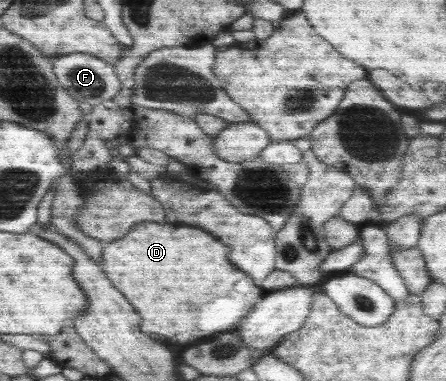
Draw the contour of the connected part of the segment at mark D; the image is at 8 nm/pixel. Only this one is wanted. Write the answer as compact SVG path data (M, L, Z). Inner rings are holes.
M135 224L125 236L103 248L103 269L107 279L141 314L139 330L165 336L174 343L205 340L212 334L233 331L263 296L263 289L227 260L227 246L205 230L191 226L167 224Z

